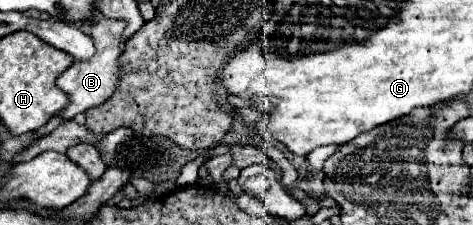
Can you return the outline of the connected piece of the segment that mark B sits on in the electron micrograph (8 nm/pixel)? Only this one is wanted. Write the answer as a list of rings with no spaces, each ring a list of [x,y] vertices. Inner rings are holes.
[[[96,16],[84,22],[80,28],[94,40],[96,54],[90,60],[74,62],[56,80],[56,86],[70,96],[70,104],[62,112],[58,112],[58,116],[66,120],[72,120],[78,112],[86,112],[92,106],[100,106],[110,94],[114,94],[114,88],[118,86],[118,58],[124,52],[124,44],[126,44],[126,40],[122,38],[122,32],[126,28],[124,20],[110,20],[106,16]]]

